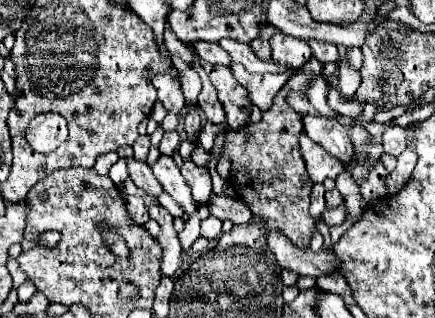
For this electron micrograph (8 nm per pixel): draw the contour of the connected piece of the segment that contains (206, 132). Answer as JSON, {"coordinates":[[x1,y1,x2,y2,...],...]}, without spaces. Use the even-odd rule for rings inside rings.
{"coordinates":[[207,122,203,126,203,132,199,132,199,146,203,146,205,150,211,150,215,140,217,140,217,134,225,130,225,124,213,124,213,122]]}

